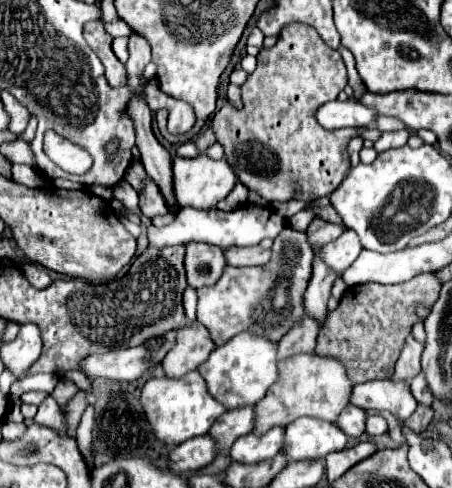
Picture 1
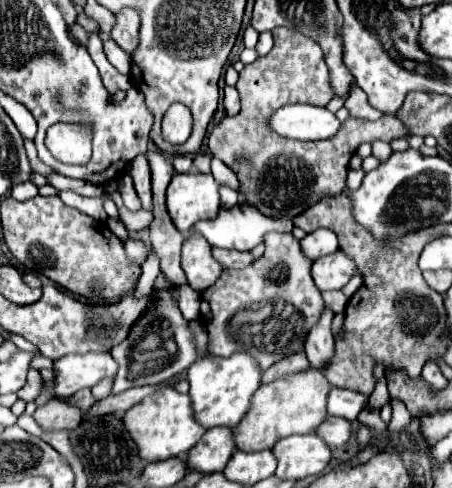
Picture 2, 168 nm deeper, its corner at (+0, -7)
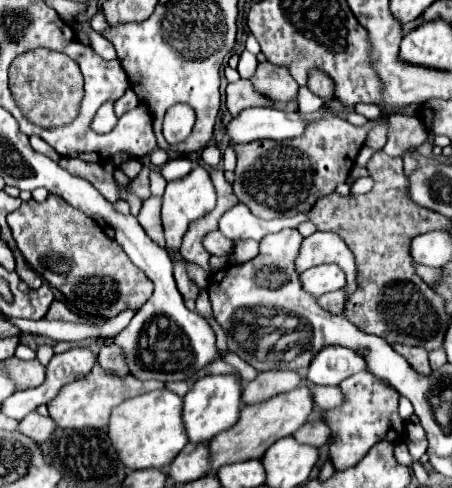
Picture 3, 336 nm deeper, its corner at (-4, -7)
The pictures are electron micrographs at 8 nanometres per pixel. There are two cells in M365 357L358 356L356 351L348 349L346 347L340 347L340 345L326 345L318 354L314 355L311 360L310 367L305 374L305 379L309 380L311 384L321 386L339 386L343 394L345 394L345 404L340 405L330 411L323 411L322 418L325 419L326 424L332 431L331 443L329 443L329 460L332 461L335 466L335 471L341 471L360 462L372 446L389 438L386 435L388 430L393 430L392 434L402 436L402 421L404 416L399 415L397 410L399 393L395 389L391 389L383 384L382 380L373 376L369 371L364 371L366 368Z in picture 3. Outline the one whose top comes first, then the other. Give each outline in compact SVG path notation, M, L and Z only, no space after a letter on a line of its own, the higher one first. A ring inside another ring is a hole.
M337 344L326 345L318 354L314 355L310 367L305 374L305 379L309 380L311 384L340 387L341 382L346 380L346 378L354 376L354 374L359 374L359 372L364 372L366 365L365 357L363 355L358 356L356 351L340 347Z
M369 371L359 372L346 378L340 384L341 391L345 394L345 404L330 411L323 411L322 418L332 431L329 443L329 460L335 466L335 471L341 471L360 462L372 446L389 438L388 430L392 434L402 436L402 421L404 416L397 410L399 393L383 384L382 380L373 376Z

